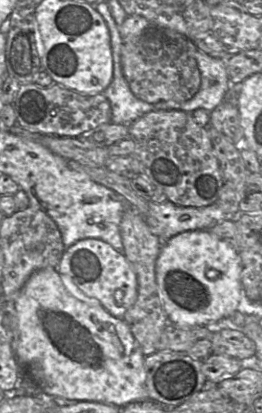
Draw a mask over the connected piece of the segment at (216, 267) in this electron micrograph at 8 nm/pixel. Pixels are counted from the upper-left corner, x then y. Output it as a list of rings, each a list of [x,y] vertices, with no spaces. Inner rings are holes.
[[[208,230],[185,231],[163,242],[155,272],[169,322],[178,327],[207,326],[238,311],[243,294],[239,253]]]

